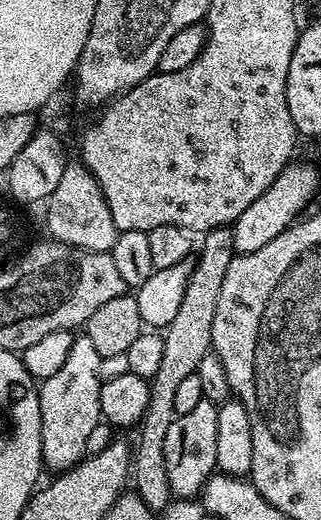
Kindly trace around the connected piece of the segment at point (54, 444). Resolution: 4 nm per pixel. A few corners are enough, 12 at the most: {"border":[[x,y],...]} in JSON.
{"border":[[85,334],[41,381],[42,463],[87,455],[102,420],[104,358]]}

